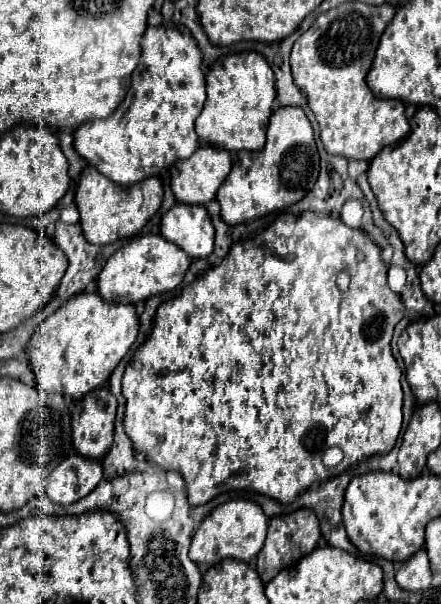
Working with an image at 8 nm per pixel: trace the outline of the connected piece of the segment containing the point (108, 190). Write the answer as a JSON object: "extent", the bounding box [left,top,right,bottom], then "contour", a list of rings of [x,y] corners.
{"extent":[76,165,162,245],"contour":[[[88,165],[82,175],[76,189],[76,205],[80,211],[80,225],[84,229],[84,235],[94,245],[106,245],[116,239],[124,239],[134,235],[138,229],[146,225],[150,217],[156,215],[156,211],[162,205],[162,183],[158,177],[144,179],[142,183],[136,183],[132,187],[122,187],[110,179],[106,179],[96,167]]]}

